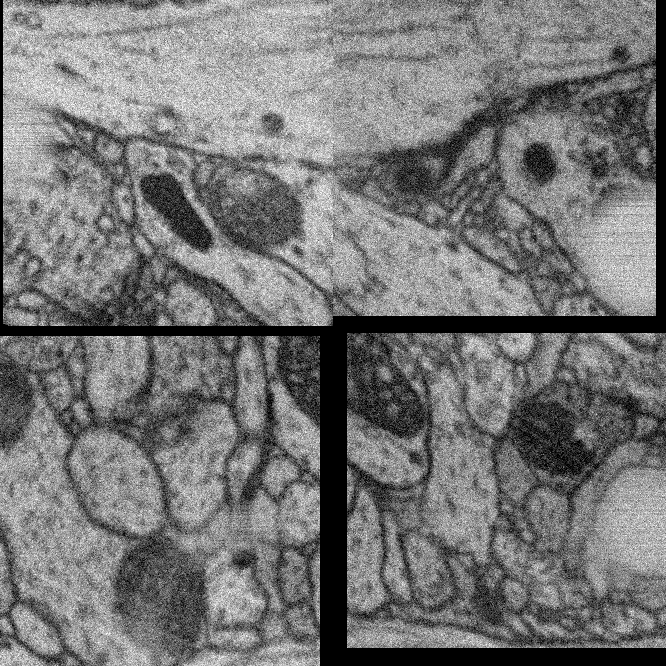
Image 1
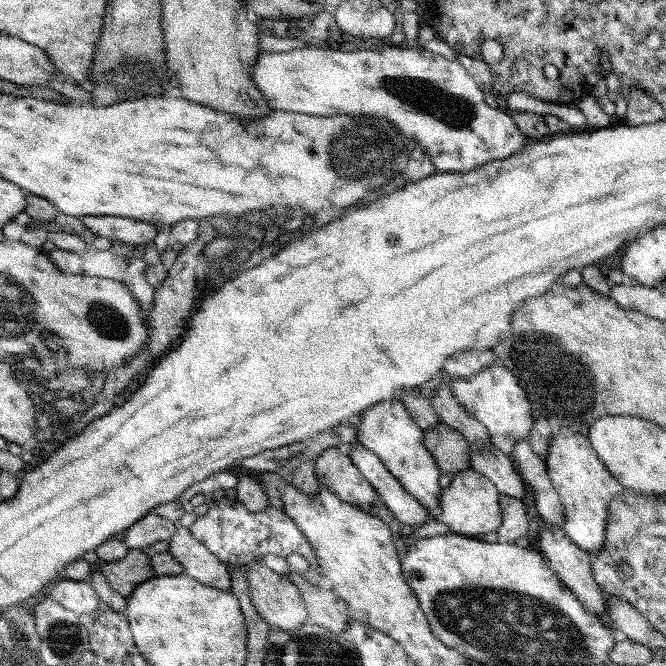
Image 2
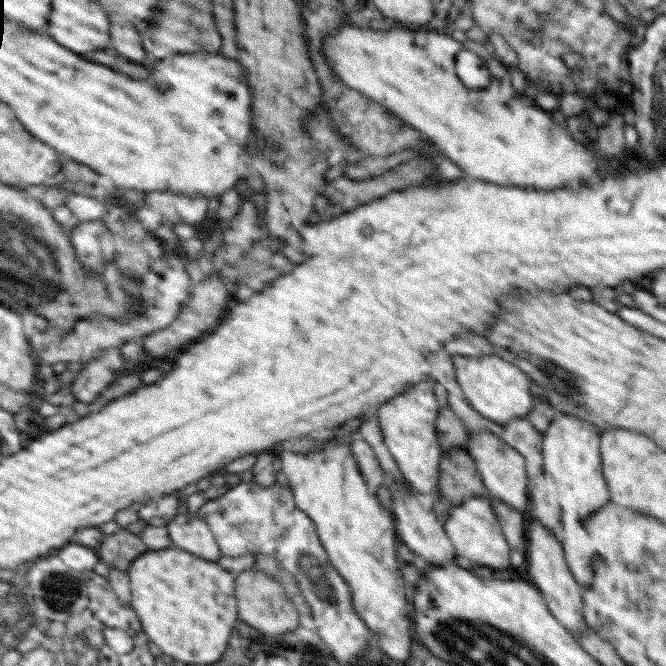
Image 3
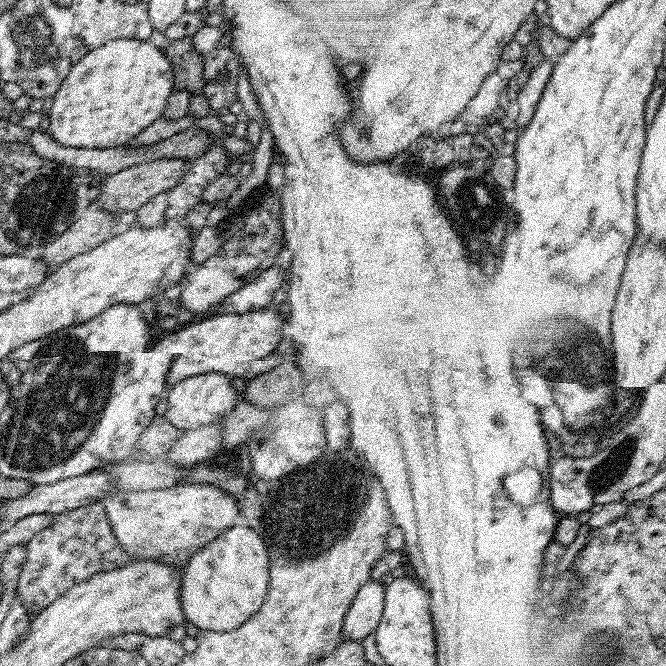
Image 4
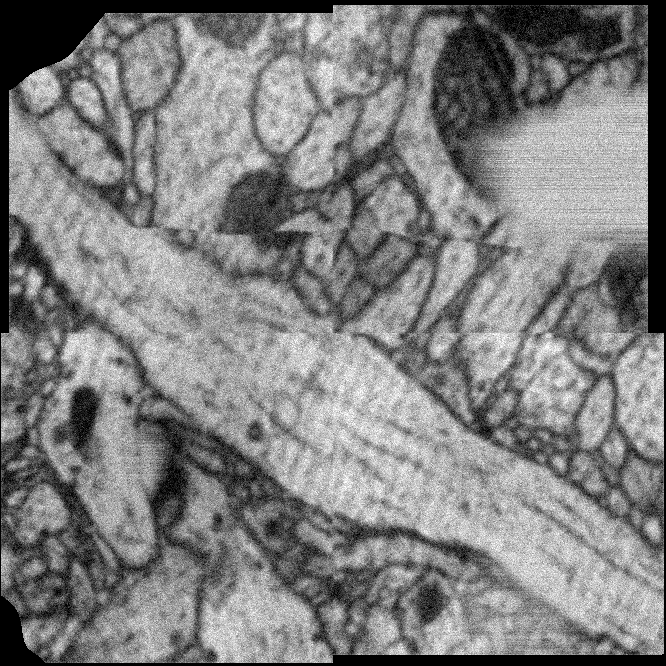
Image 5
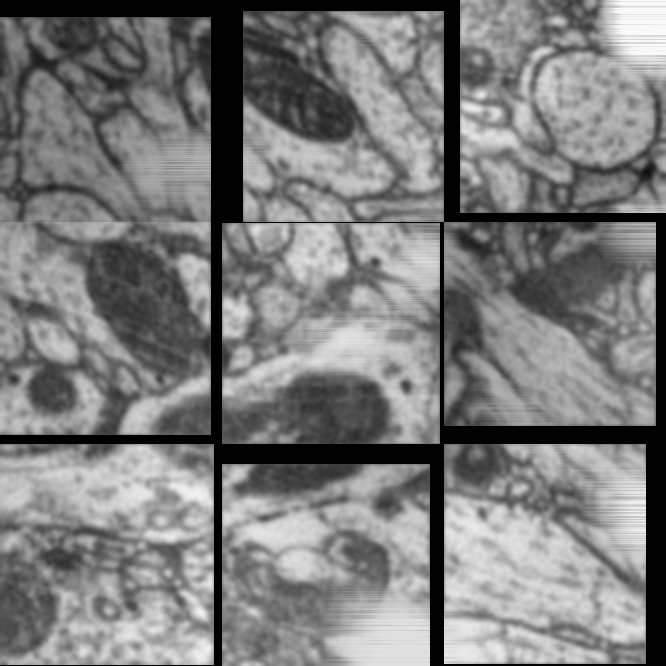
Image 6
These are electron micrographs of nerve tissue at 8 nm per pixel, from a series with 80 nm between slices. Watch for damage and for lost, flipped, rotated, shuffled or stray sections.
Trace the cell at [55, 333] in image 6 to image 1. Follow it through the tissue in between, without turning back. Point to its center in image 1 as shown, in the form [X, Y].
[36, 633]

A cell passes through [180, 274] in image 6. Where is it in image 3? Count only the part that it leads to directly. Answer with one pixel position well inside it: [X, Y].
[498, 387]

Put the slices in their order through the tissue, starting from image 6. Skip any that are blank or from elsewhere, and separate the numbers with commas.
6, 4, 1, 2, 5, 3

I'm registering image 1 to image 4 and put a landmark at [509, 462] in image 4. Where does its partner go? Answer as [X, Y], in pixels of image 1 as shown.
[189, 117]

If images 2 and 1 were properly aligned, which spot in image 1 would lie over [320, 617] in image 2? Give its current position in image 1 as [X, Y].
[523, 474]

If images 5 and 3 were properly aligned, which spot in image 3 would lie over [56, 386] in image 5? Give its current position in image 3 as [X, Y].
[518, 94]

